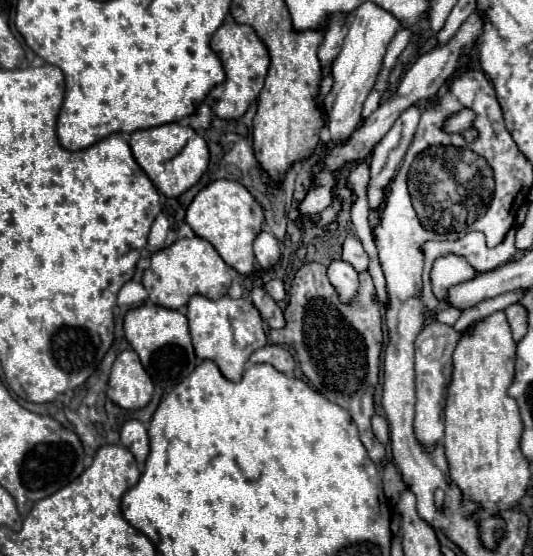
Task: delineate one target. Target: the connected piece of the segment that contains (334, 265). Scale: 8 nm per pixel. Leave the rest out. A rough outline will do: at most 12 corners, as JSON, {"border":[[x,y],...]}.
{"border":[[337,259],[327,277],[341,301],[351,301],[359,279],[351,263]]}

